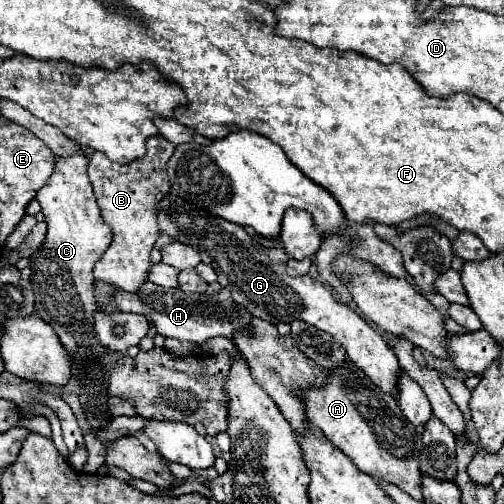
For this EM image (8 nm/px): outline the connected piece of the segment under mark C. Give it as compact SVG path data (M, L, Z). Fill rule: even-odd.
M78 150L66 158L56 158L52 176L36 194L36 200L42 206L42 214L46 216L48 234L40 250L30 256L30 282L36 296L38 316L54 328L60 342L72 356L92 360L98 358L102 350L106 350L94 336L92 328L92 316L98 312L96 300L92 296L92 266L110 246L112 230L100 216L100 206L94 198L94 190L86 174L86 164L88 156L84 150Z

